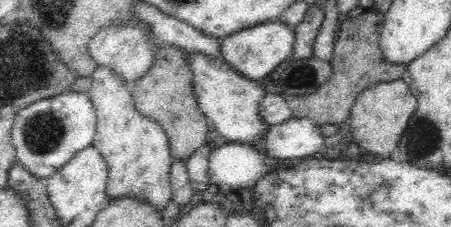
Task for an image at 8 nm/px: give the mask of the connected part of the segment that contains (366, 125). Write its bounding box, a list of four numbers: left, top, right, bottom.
[349,79,417,158]

